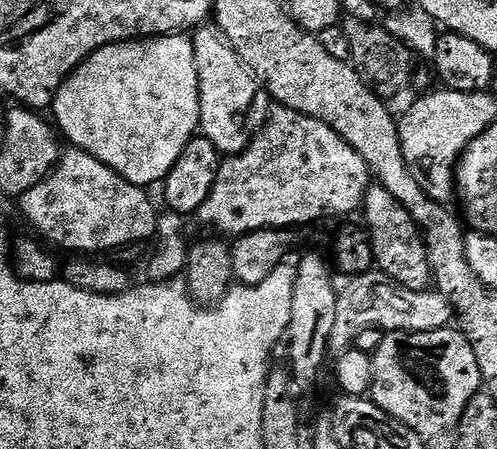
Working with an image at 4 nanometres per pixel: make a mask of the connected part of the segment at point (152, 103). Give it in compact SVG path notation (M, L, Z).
M182 33L117 41L100 47L58 88L52 106L53 120L61 136L65 140L67 137L73 148L91 153L100 163L115 169L126 181L143 187L151 187L157 181L158 184L165 182L186 144L199 132L199 111L194 42Z

